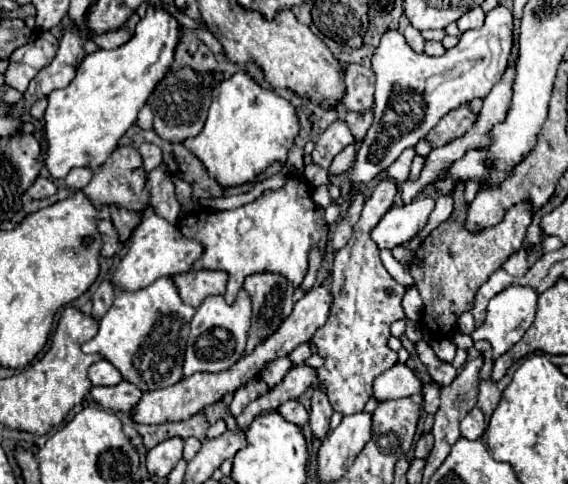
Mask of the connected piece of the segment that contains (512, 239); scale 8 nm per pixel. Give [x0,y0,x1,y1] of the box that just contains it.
[410,183,532,339]

